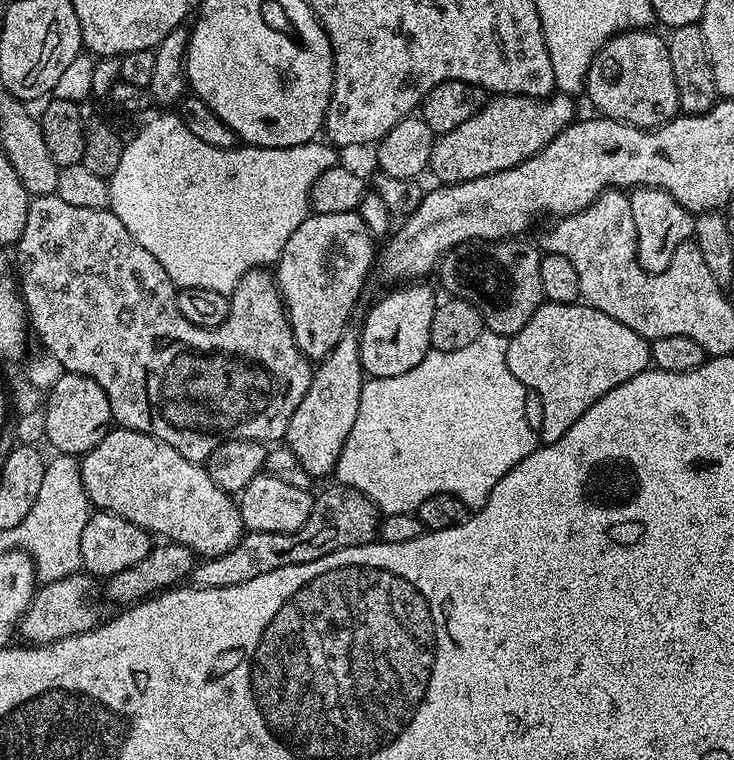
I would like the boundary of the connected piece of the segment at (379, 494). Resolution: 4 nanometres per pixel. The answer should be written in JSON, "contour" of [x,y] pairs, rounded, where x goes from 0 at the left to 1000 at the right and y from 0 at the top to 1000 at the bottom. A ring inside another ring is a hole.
{"contour":[[[661,434],[655,442],[646,445],[640,455],[629,455],[629,461],[613,461],[612,463],[595,463],[584,461],[564,487],[553,487],[553,492],[541,495],[515,495],[497,499],[493,508],[493,529],[488,534],[488,550],[482,553],[482,566],[477,566],[477,576],[471,576],[469,591],[463,595],[463,603],[458,609],[456,630],[465,637],[477,639],[499,655],[512,662],[514,670],[523,676],[548,676],[549,674],[565,674],[568,666],[580,661],[586,650],[619,650],[632,663],[634,670],[647,671],[655,668],[668,655],[668,645],[678,639],[678,634],[695,618],[700,618],[733,588],[733,568],[717,555],[717,524],[721,512],[715,511],[700,492],[695,492],[695,482],[689,478],[689,461],[693,443],[680,442]]]}

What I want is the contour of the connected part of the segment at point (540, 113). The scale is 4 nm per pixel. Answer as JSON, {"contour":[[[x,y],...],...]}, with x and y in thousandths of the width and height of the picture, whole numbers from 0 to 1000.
{"contour":[[[676,124],[649,145],[649,149],[629,161],[629,166],[619,166],[619,171],[601,174],[593,180],[589,191],[589,213],[586,226],[595,232],[601,243],[628,242],[646,234],[666,232],[684,224],[695,224],[711,213],[717,213],[728,203],[738,199],[751,184],[786,157],[785,137],[778,125],[753,124],[740,129],[729,126],[695,126]]]}

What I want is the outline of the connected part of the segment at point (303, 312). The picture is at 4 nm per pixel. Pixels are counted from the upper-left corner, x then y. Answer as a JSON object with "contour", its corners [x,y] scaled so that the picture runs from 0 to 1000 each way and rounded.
{"contour":[[[489,278],[466,282],[431,279],[418,284],[411,297],[406,297],[401,308],[395,308],[395,318],[390,318],[381,341],[373,349],[373,362],[381,378],[381,389],[387,393],[387,403],[392,407],[392,422],[403,454],[421,475],[443,474],[450,461],[455,461],[455,455],[460,455],[460,450],[469,443],[470,433],[475,430],[474,420],[478,418],[480,409],[490,395],[490,383],[501,368],[501,357],[505,353],[508,357],[510,343],[515,337],[515,326],[507,320],[508,308]]]}

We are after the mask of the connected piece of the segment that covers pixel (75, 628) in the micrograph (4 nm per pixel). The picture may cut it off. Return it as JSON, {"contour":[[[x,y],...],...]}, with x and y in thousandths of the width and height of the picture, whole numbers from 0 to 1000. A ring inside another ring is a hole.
{"contour":[[[110,750],[83,763],[75,763],[67,768],[54,768],[44,784],[35,808],[27,814],[25,822],[26,836],[29,838],[33,836],[38,841],[34,843],[40,849],[48,850],[52,847],[72,847],[75,842],[83,842],[91,837],[105,837],[131,825],[132,821],[138,820],[139,809],[136,811],[136,800],[131,796],[129,787],[125,786],[125,767],[128,767],[127,759]]]}

